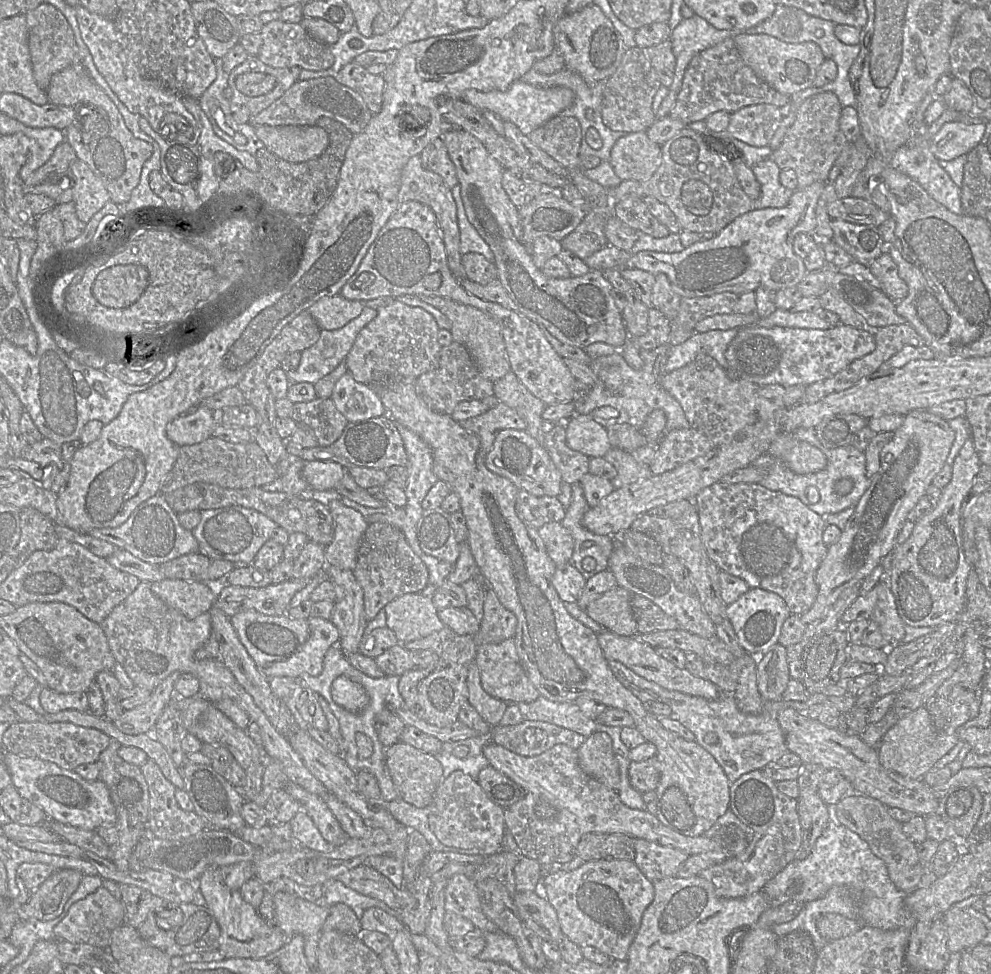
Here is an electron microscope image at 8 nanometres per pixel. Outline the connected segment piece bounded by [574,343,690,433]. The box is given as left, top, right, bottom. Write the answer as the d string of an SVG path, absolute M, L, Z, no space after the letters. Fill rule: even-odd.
M666 343L651 350L640 350L639 355L643 361L643 366L638 370L627 364L621 351L593 358L591 367L603 383L598 380L595 388L588 394L576 395L576 399L574 399L575 415L590 415L595 422L605 428L614 424L627 423L640 430L648 415L655 409L661 409L666 415L665 433L675 429L689 428L689 422L679 402L659 385L671 347L672 345ZM604 406L616 409L619 416L603 419L595 415L595 409Z

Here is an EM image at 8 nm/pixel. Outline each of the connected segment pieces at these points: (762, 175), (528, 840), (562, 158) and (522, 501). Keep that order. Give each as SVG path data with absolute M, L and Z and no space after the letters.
M704 120L692 122L687 126L703 136L714 136L730 140L741 152L746 165L753 171L761 185L760 196L753 201L755 209L781 208L788 204L793 191L781 184L781 169L773 160L773 151L769 145L764 147L751 146L734 138L727 129L720 132L710 131Z
M490 742L483 747L483 754L491 767L513 780L524 791L524 796L519 801L504 809L505 826L514 837L520 854L536 860L544 868L570 862L577 856L577 845L581 837L587 833L624 834L634 839L644 839L679 849L689 856L706 856L715 864L727 860L719 845L707 836L690 837L680 834L663 825L648 811L626 806L616 791L583 771L578 762L577 751L565 744L557 744L537 756L525 757Z
M555 116L528 134L529 139L554 160L567 168L596 168L601 159L579 155L581 126L575 117Z
M519 491L515 509L520 520L535 529L549 522L561 522L566 512L557 497L538 497L525 491Z

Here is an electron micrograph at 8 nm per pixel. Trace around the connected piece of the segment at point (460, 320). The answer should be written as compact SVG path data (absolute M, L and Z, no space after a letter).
M418 296L439 311L452 323L451 334L453 341L465 346L472 356L481 375L492 382L504 377L511 369L507 359L505 344L502 336L502 322L484 313L483 311L465 305L449 298L439 296Z

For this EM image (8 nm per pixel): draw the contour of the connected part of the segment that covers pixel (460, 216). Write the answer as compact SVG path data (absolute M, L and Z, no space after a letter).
M459 184L451 188L452 196L455 200L457 208L457 220L460 231L460 246L459 250L462 255L475 252L483 255L488 261L494 263L494 254L488 244L478 234L477 230L469 222L464 204L460 194Z

